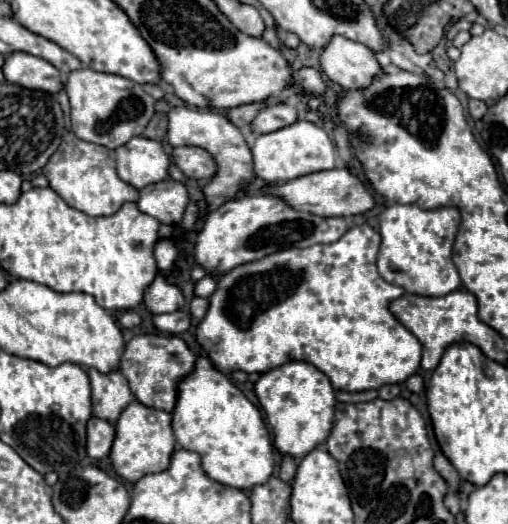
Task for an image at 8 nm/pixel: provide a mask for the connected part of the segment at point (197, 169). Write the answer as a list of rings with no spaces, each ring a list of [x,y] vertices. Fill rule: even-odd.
[[[176,147],[172,159],[188,179],[210,179],[216,173],[214,159],[204,149]]]

